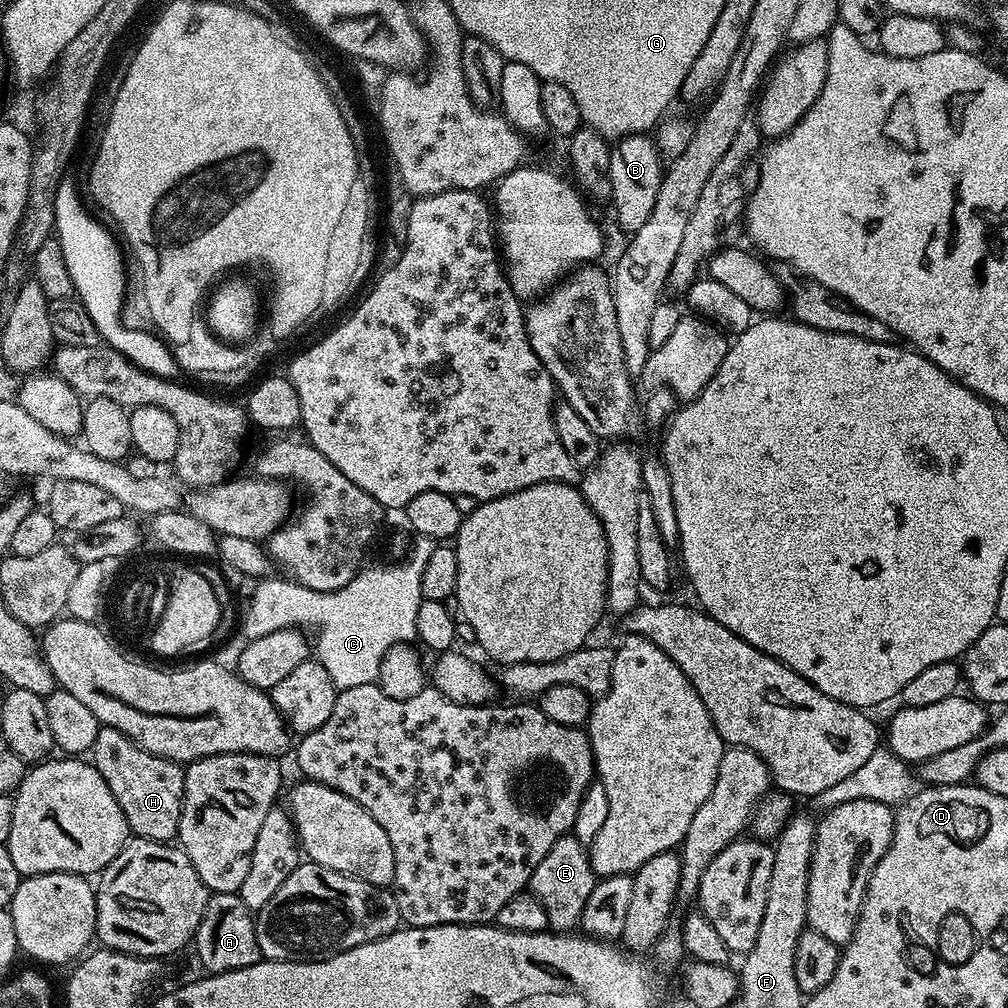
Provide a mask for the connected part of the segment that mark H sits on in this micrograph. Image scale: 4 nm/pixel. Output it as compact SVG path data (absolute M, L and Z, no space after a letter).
M101 727L90 753L90 763L106 778L110 794L118 798L122 814L126 814L128 831L141 840L171 841L180 831L180 811L184 805L184 768L139 748L126 734Z

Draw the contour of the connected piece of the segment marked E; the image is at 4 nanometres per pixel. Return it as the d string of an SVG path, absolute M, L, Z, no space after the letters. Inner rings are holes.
M569 834L558 838L558 842L550 846L550 854L546 854L542 862L538 862L527 891L545 908L551 931L571 933L580 923L582 906L586 906L586 898L590 898L590 890L594 890L597 879L585 841L583 844L576 834Z

